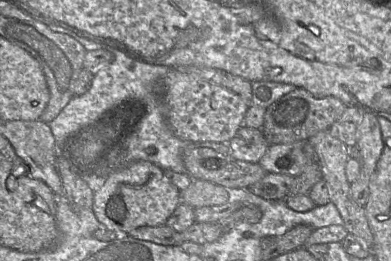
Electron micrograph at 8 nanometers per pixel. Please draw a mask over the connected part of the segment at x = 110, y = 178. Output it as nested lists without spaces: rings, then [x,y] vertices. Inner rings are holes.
[[[137,161],[111,172],[95,187],[92,210],[97,220],[108,230],[128,235],[133,229],[144,226],[163,226],[182,202],[180,192],[165,176],[164,171],[148,161]]]

